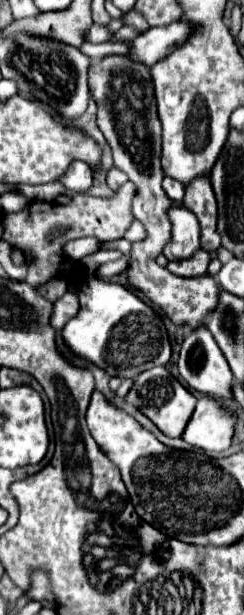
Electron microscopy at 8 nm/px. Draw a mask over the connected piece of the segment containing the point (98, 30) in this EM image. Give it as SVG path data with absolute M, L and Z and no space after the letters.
M91 24L91 28L89 28L87 34L85 34L85 40L87 40L87 42L95 42L95 44L115 42L115 40L113 40L113 32L111 32L109 26L105 26L105 24Z

